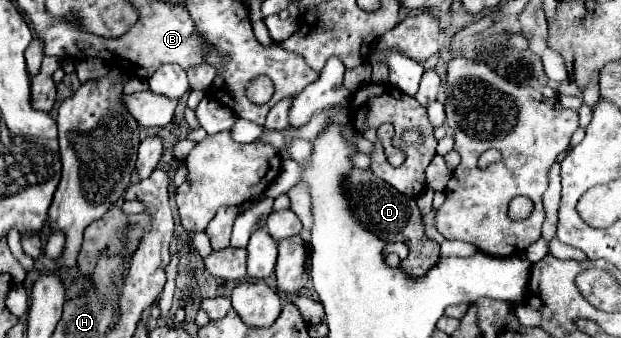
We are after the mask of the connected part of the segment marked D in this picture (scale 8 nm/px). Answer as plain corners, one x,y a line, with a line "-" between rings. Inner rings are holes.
353,168
349,172
345,184
347,184
349,196
351,196
351,208
355,208
355,214
359,216
359,220
363,220
363,224
367,224
367,228
371,228
371,232
375,232
381,240
387,240
387,242
407,242
409,244
411,252
401,262
401,268
407,274
419,276
419,274
427,272
431,266
435,266
435,262
439,260
439,244
435,240
427,238
427,234
425,234
425,224
421,220
421,210
417,206
417,198
403,196
389,184
383,184
383,180
379,180
371,170

